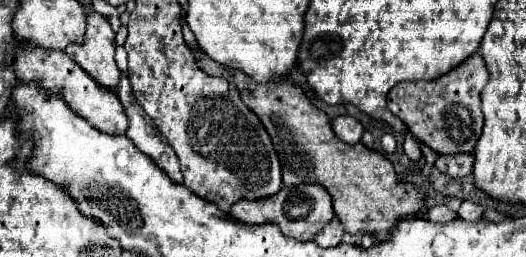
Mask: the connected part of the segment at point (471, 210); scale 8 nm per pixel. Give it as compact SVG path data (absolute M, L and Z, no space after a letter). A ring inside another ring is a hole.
M464 201L457 214L461 219L478 222L481 220L483 212L484 208L482 206L474 204L470 201Z

